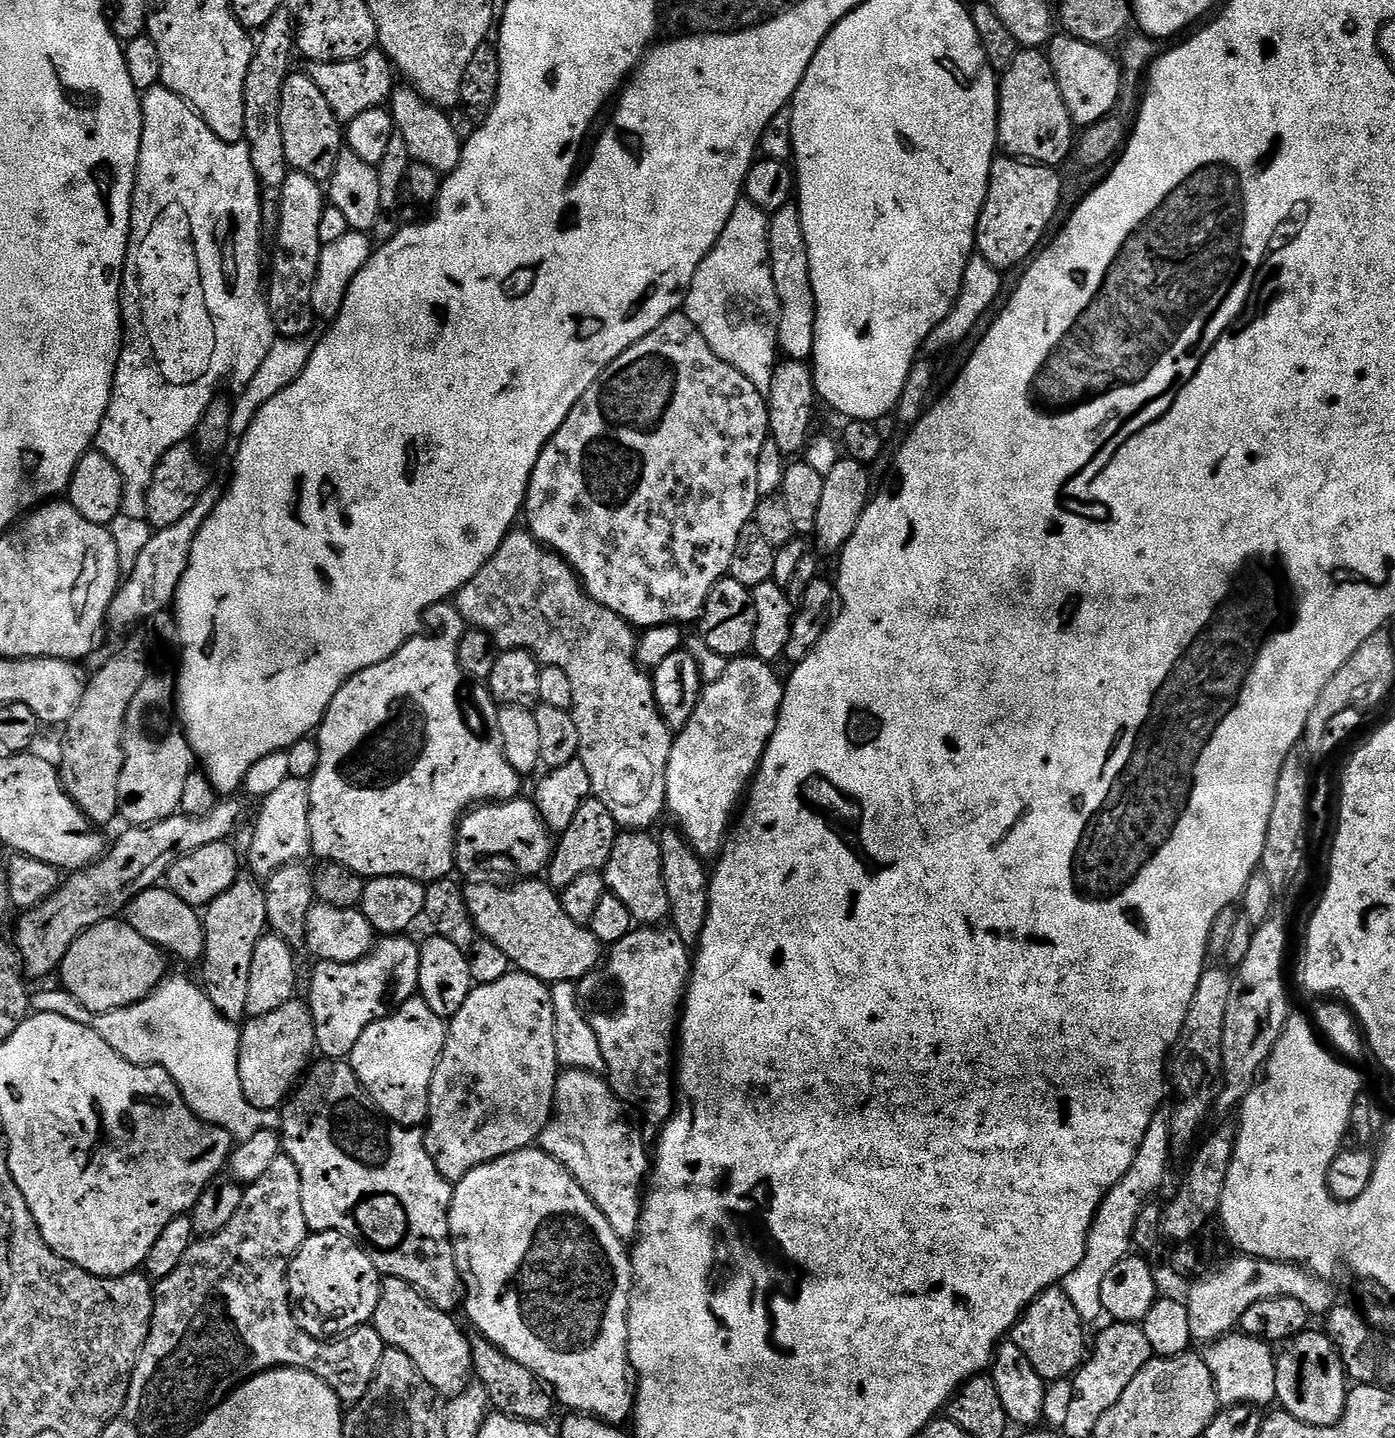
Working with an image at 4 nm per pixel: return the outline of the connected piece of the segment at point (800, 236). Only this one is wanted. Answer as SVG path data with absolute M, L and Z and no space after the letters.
M799 203L782 206L782 210L771 213L768 222L768 245L770 246L770 274L774 274L774 290L780 303L780 321L778 322L779 351L789 360L807 361L814 350L816 333L816 299L814 286L810 282L810 254L806 250L806 234L802 230L802 214Z

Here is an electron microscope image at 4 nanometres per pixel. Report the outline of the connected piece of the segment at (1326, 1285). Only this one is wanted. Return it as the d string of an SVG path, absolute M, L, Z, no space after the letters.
M1239 1255L1236 1259L1224 1265L1220 1270L1211 1274L1207 1273L1199 1280L1195 1281L1189 1288L1190 1294L1186 1296L1188 1313L1190 1314L1190 1332L1193 1341L1201 1344L1209 1344L1225 1334L1231 1333L1240 1323L1241 1316L1254 1306L1254 1302L1265 1300L1266 1298L1295 1298L1297 1302L1302 1302L1306 1310L1313 1317L1327 1317L1333 1308L1337 1307L1336 1288L1332 1285L1331 1279L1315 1276L1307 1268L1302 1268L1298 1264L1284 1264L1280 1260L1259 1260L1257 1256Z

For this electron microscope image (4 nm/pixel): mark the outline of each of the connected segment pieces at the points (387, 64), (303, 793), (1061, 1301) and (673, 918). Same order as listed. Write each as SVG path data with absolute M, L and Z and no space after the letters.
M379 50L367 52L362 58L346 62L312 64L310 75L314 86L322 90L326 102L330 102L330 110L334 110L334 114L341 122L358 118L358 114L366 114L366 110L371 108L385 107L391 101L394 91L392 62Z
M288 777L273 794L263 799L254 834L250 842L246 864L257 879L266 880L282 866L299 863L311 857L312 843L309 834L309 786L304 777Z
M1063 1287L1048 1288L1039 1298L1025 1308L1016 1327L1010 1333L1011 1343L1016 1344L1030 1358L1030 1366L1038 1370L1045 1382L1075 1377L1090 1352L1090 1340L1084 1337L1086 1322L1074 1308L1074 1302L1066 1298Z
M671 831L659 837L670 924L675 928L678 938L682 938L682 942L696 946L699 945L700 935L706 926L706 914L710 906L710 872L709 869L704 869L705 861L689 846L683 835L679 831Z

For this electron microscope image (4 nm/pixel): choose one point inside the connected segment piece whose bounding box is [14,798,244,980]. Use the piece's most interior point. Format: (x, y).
(142, 856)

